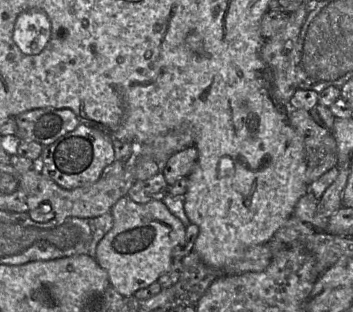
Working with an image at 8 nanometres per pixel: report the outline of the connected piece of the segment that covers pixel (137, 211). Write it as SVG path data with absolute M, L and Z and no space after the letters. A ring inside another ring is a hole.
M127 195L121 197L110 212L113 216L113 226L98 243L94 258L108 273L110 286L123 296L134 296L136 291L147 288L170 270L173 249L183 241L186 227L162 200L138 204Z

